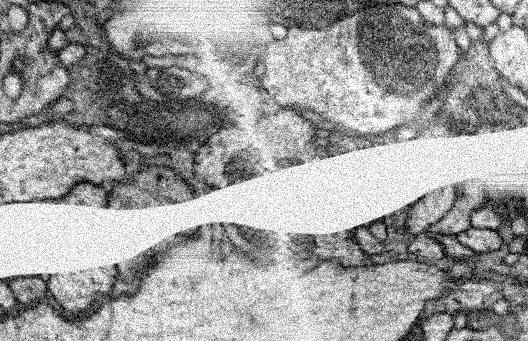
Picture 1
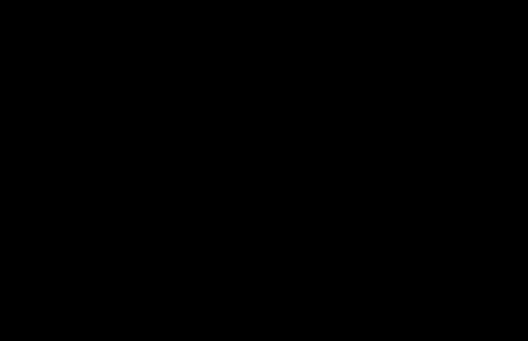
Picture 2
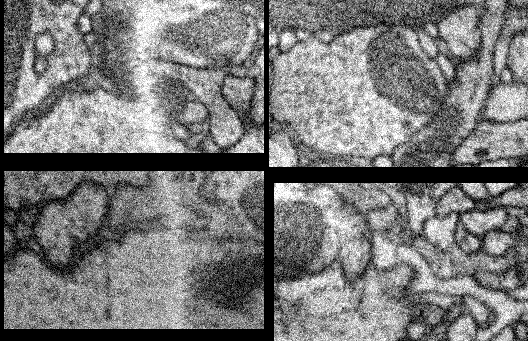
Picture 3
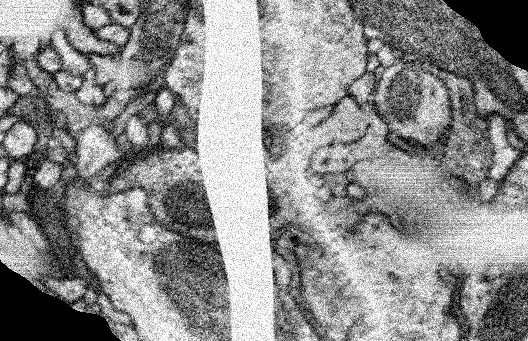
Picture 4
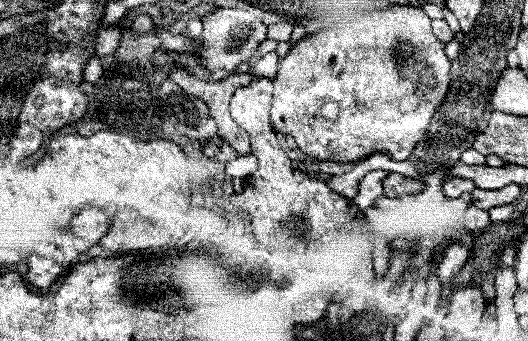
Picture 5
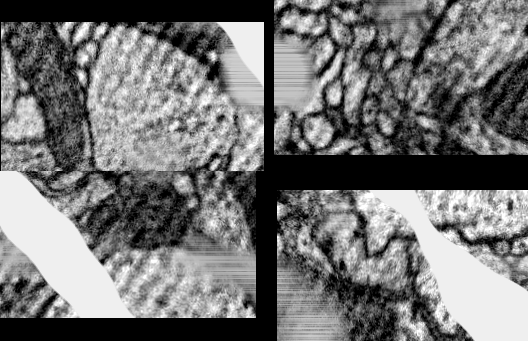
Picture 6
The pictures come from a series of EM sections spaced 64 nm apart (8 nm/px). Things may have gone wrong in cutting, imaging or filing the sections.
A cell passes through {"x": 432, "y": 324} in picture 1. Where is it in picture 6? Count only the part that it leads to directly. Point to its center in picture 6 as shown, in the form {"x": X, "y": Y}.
{"x": 320, "y": 131}

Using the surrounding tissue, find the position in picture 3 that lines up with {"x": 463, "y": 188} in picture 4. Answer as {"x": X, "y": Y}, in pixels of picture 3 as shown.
{"x": 114, "y": 20}

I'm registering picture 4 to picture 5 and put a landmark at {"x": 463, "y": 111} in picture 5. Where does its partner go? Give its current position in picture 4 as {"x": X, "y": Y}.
{"x": 169, "y": 1}

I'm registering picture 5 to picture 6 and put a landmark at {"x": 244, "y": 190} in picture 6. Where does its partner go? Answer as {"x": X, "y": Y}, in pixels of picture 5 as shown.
{"x": 32, "y": 78}

